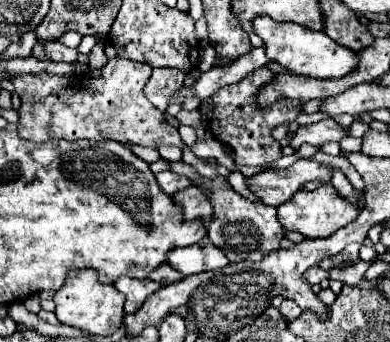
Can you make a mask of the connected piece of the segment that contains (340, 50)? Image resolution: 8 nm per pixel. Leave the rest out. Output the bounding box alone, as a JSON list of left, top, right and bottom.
[253,16,359,78]

